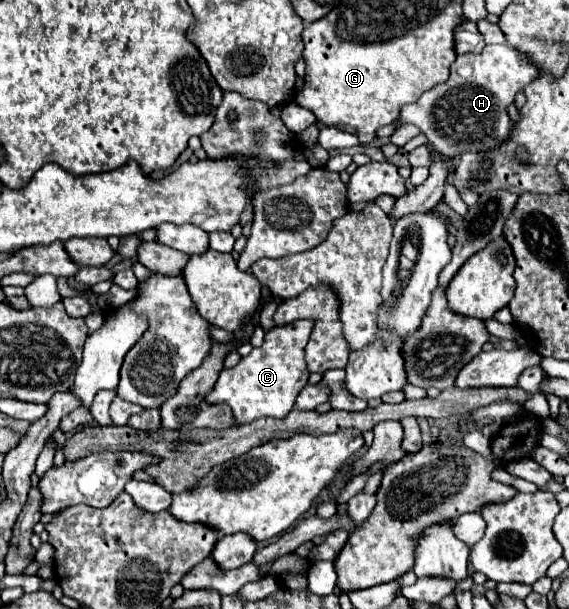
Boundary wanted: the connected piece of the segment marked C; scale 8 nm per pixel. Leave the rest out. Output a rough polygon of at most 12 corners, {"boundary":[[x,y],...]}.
{"boundary":[[313,320],[275,326],[207,404],[239,424],[287,416],[307,386]]}

